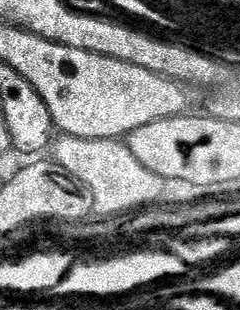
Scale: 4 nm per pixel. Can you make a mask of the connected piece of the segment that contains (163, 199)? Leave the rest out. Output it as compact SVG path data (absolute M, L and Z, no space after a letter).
M62 134L53 141L52 159L69 176L79 180L92 198L93 211L102 216L118 216L121 212L130 214L147 206L173 206L184 200L184 186L180 181L157 176L152 170L140 166L121 139L85 140Z

